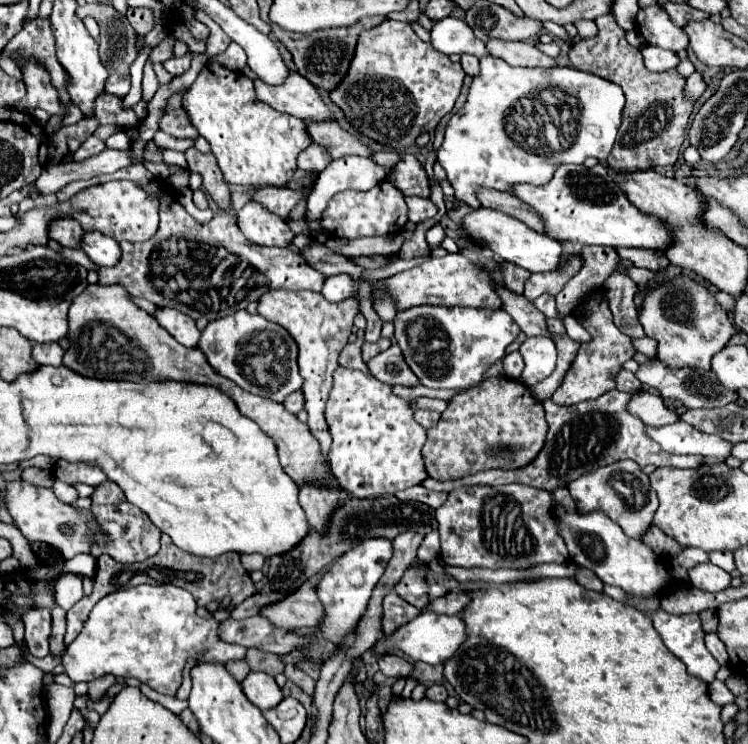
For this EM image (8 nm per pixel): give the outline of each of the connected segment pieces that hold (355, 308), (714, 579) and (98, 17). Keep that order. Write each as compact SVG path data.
M269 291L259 299L259 315L267 321L273 321L289 331L299 347L299 371L305 379L303 395L305 395L305 411L309 413L309 429L313 437L321 445L323 457L329 453L331 437L329 427L325 425L325 405L329 401L329 389L333 387L333 373L339 367L337 359L347 339L351 335L353 317L359 313L359 301L355 297L331 303L321 293L315 291Z
M701 563L689 571L689 581L701 591L723 591L731 583L731 575L713 563Z
M89 3L89 5L79 7L77 13L93 15L93 19L99 23L99 29L101 29L101 35L99 35L99 55L101 55L101 61L103 61L105 69L109 71L109 77L105 81L105 91L111 93L111 95L117 95L117 97L125 97L129 93L129 85L131 85L129 67L137 59L137 33L135 33L135 29L131 27L131 23L127 21L125 15L115 11L113 5Z

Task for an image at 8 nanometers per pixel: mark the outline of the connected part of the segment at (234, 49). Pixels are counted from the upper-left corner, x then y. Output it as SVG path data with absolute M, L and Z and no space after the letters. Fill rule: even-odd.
M231 43L231 45L227 47L227 51L219 55L219 59L217 59L217 61L225 63L225 67L227 67L227 69L231 69L231 71L243 71L243 69L245 69L245 65L247 65L245 51L243 51L237 43Z

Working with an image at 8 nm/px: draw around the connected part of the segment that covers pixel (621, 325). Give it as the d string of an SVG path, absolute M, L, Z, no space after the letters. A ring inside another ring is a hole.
M619 259L619 269L615 269L603 285L607 289L613 323L617 325L617 329L621 329L621 333L629 335L631 339L637 339L637 337L645 337L645 333L639 323L639 311L633 301L637 293L637 285L625 273L625 269L629 267L633 267L629 259Z

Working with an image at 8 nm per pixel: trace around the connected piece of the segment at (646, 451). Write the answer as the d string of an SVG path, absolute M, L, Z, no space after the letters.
M619 389L607 391L605 395L593 399L593 401L581 401L577 405L557 405L551 397L547 397L543 401L543 409L545 409L545 417L549 423L549 433L545 439L543 449L539 451L539 455L525 467L521 469L489 469L485 473L477 473L477 475L469 475L465 479L457 479L457 481L437 481L427 477L423 481L425 487L433 489L433 491L453 491L455 487L461 485L503 485L503 483L527 483L533 485L537 489L545 489L545 491L555 491L557 487L567 487L571 481L575 481L577 477L611 465L615 461L621 459L631 459L635 461L639 467L645 465L655 465L655 467L681 467L681 469L693 469L699 467L703 463L703 457L697 455L669 455L665 453L651 437L645 437L645 425L627 413L625 403L629 401L629 393L623 393Z

